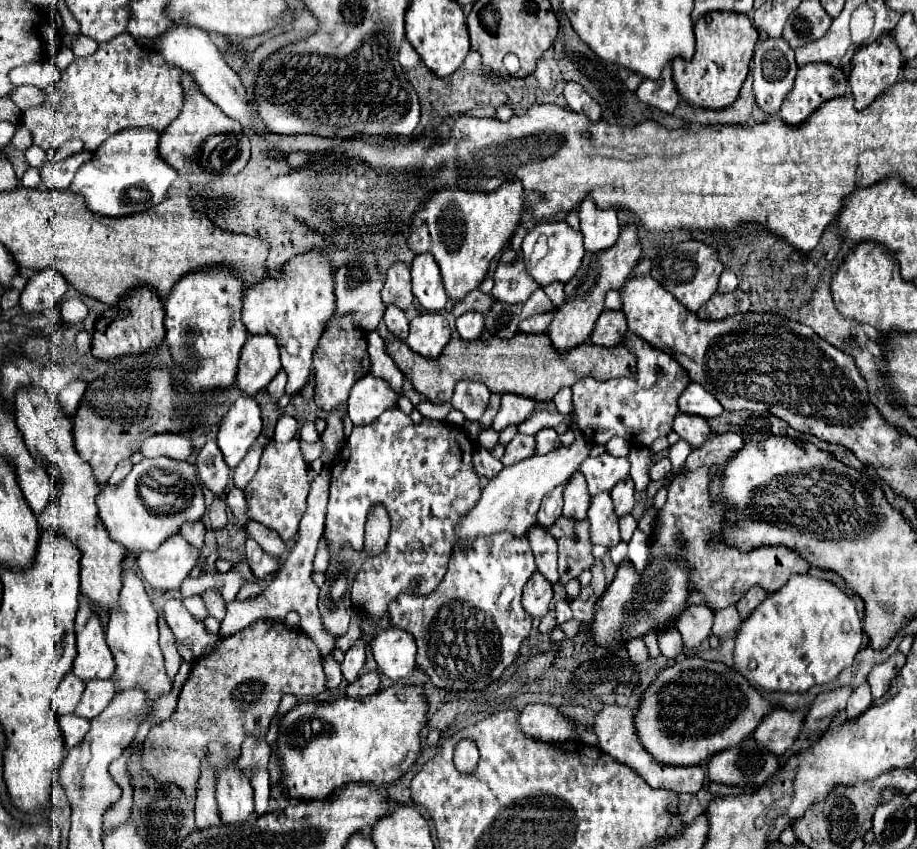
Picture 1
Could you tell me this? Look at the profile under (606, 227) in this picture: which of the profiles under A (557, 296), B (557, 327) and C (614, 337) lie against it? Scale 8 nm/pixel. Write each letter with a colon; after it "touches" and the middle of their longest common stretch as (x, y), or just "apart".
A: apart
B: touches (607, 248)
C: apart

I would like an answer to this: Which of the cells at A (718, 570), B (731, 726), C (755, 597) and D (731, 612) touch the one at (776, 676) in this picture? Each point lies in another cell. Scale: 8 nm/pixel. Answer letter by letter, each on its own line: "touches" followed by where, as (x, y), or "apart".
A: touches (788, 581)
B: touches (744, 677)
C: touches (756, 607)
D: touches (737, 628)

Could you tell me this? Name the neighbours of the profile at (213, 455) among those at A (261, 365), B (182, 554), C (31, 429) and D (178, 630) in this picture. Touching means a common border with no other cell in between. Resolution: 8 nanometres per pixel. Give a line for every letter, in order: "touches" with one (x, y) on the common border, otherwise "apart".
A: apart
B: apart
C: apart
D: apart

